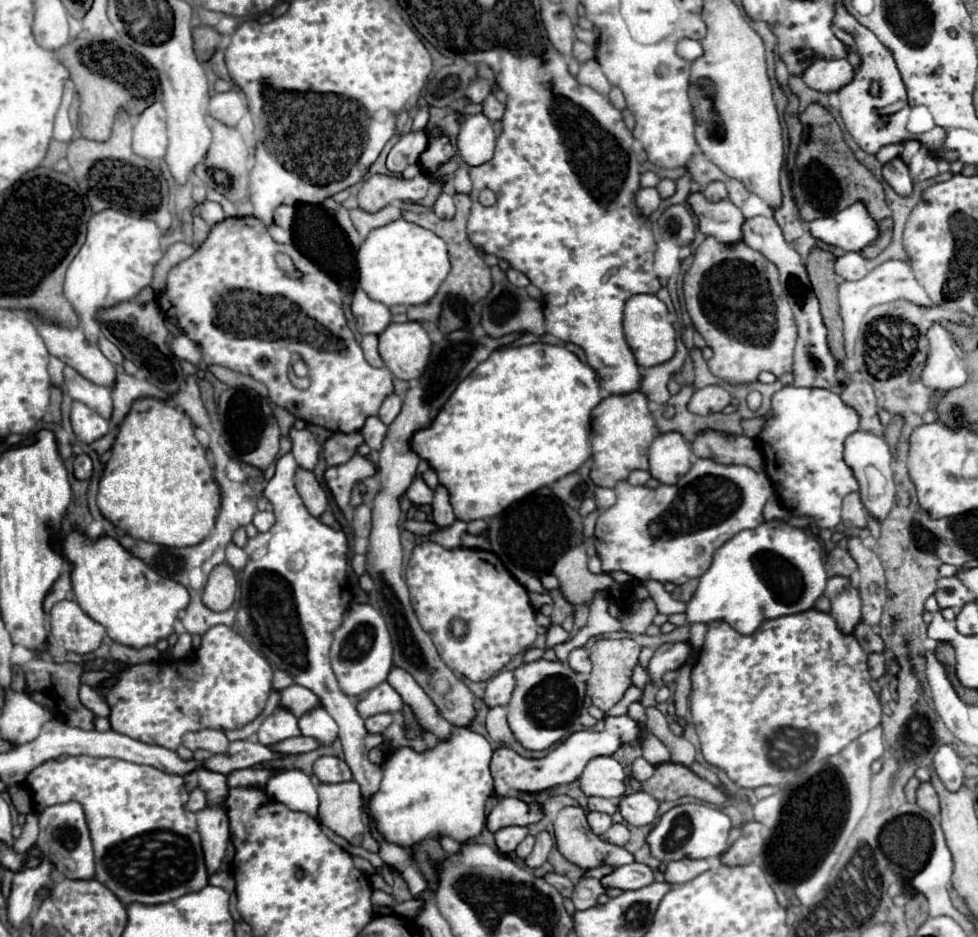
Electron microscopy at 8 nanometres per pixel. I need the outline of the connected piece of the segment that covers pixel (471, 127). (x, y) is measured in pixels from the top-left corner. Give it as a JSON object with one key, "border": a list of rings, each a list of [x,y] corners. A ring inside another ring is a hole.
{"border":[[[483,113],[467,115],[463,119],[457,137],[457,149],[461,159],[471,167],[487,163],[493,157],[495,133],[489,119]]]}

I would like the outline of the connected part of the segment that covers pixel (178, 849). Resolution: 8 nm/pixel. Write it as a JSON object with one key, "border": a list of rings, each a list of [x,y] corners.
{"border":[[[77,755],[65,759],[49,759],[41,763],[25,777],[23,785],[33,793],[33,803],[37,813],[57,803],[67,803],[67,801],[81,803],[85,819],[89,823],[93,851],[95,851],[95,869],[97,869],[95,877],[107,889],[111,889],[121,899],[123,905],[169,903],[181,895],[199,891],[207,885],[209,875],[203,863],[203,851],[199,847],[197,819],[195,813],[185,809],[189,791],[185,789],[183,777],[169,775],[155,767],[137,765],[123,759]]]}

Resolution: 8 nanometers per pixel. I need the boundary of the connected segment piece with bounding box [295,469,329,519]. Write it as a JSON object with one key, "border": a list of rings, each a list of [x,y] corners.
{"border":[[[297,469],[297,475],[295,475],[295,487],[297,487],[297,493],[301,495],[305,507],[309,509],[309,513],[313,517],[321,517],[327,507],[329,507],[329,501],[327,501],[327,495],[325,491],[321,489],[321,485],[317,483],[313,471],[305,471],[305,469]]]}

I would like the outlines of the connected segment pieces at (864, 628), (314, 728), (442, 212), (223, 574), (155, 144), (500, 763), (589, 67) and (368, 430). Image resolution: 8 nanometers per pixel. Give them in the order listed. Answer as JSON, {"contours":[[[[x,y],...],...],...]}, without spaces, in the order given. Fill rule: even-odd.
{"contours":[[[[859,623],[857,627],[855,627],[855,637],[859,639],[859,643],[861,643],[861,647],[867,651],[867,653],[881,653],[883,651],[883,639],[879,637],[879,633],[873,629],[873,627],[869,627],[867,623]]],[[[315,707],[313,711],[301,715],[299,729],[305,737],[315,737],[323,745],[331,745],[337,737],[337,723],[323,707]]],[[[441,193],[437,197],[437,203],[433,205],[433,211],[441,219],[451,219],[455,215],[455,203],[453,203],[453,199],[447,193]]],[[[217,565],[203,591],[203,603],[213,611],[227,611],[235,601],[237,577],[229,565]]],[[[159,101],[149,105],[135,121],[133,151],[145,159],[163,159],[167,151],[165,109]]],[[[607,715],[604,723],[605,729],[603,731],[583,729],[583,731],[577,731],[577,733],[569,735],[551,753],[547,753],[543,759],[525,759],[525,757],[517,755],[515,751],[507,749],[507,747],[495,749],[493,751],[493,759],[491,759],[491,775],[495,779],[495,791],[493,791],[493,795],[495,797],[505,797],[511,791],[539,793],[539,791],[545,791],[545,789],[559,787],[563,783],[571,783],[571,781],[575,781],[583,773],[583,767],[593,757],[613,755],[617,751],[617,747],[621,747],[623,743],[639,741],[637,723],[633,719],[629,719],[627,715],[621,715],[621,717]]],[[[595,59],[585,61],[585,63],[581,65],[581,71],[577,73],[577,81],[579,81],[581,85],[593,87],[593,89],[595,89],[597,93],[601,93],[601,95],[607,95],[607,93],[611,91],[611,85],[609,85],[609,81],[605,79],[605,75],[603,75],[603,71],[601,71],[601,67],[599,67],[599,63],[597,63]]],[[[369,417],[361,429],[361,435],[365,437],[365,443],[373,449],[373,451],[379,451],[381,449],[381,443],[387,435],[387,425],[381,423],[379,417]]]]}

